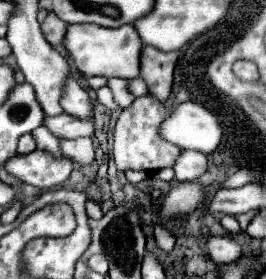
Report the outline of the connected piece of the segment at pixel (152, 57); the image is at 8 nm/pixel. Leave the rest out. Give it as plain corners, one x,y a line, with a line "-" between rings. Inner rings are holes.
144,46
140,78
148,84
152,96
160,96
162,102
168,100
174,82
174,68
180,52
160,52
158,48

